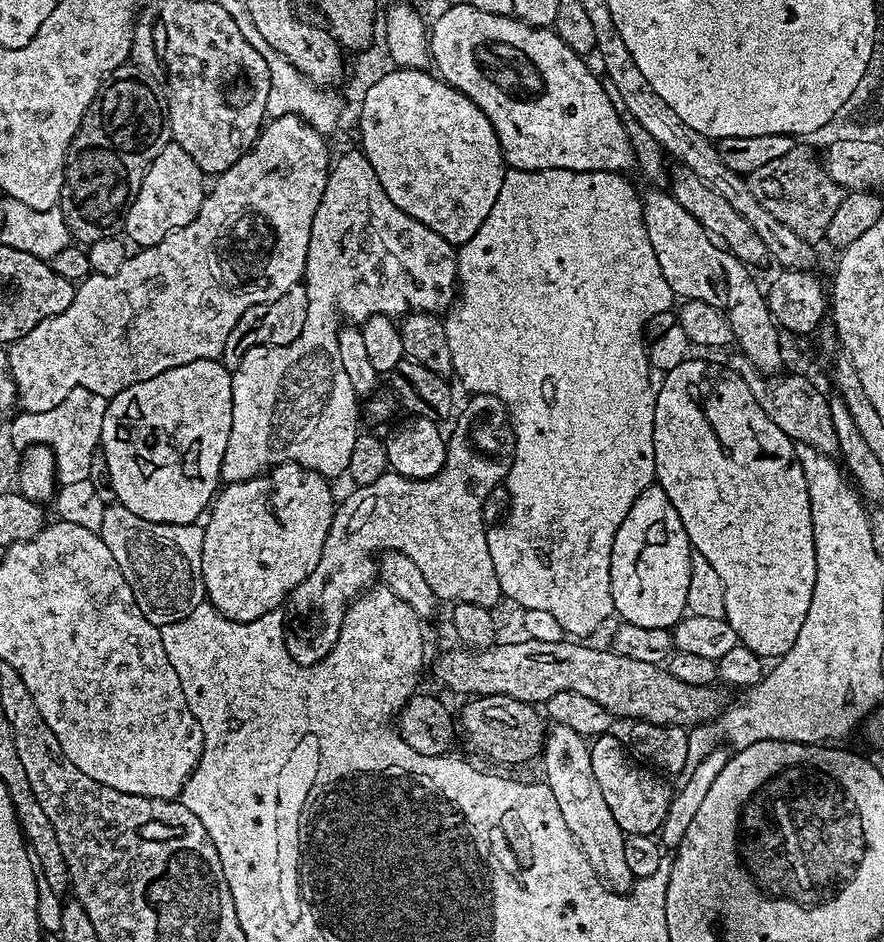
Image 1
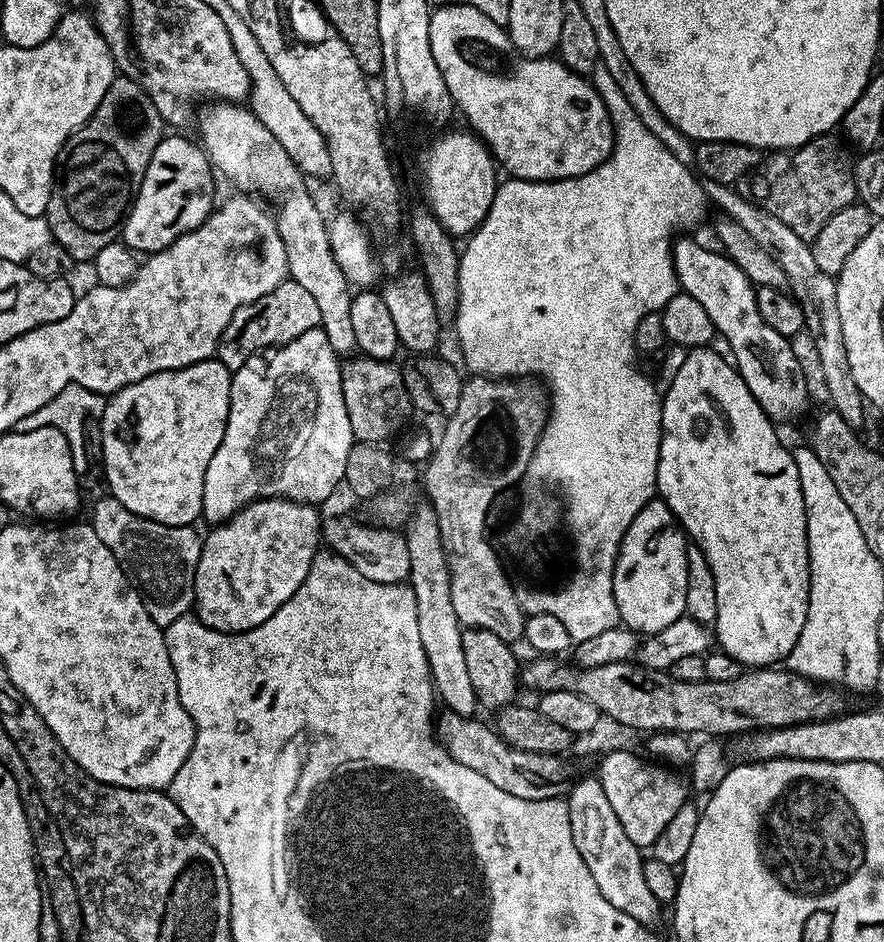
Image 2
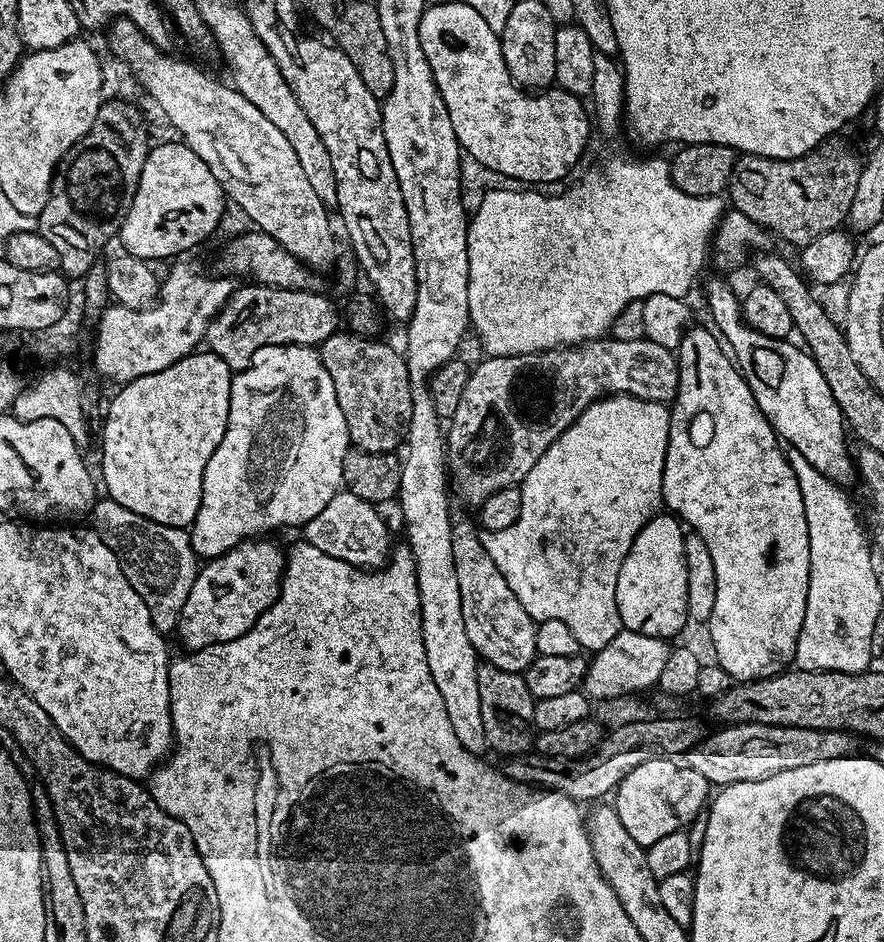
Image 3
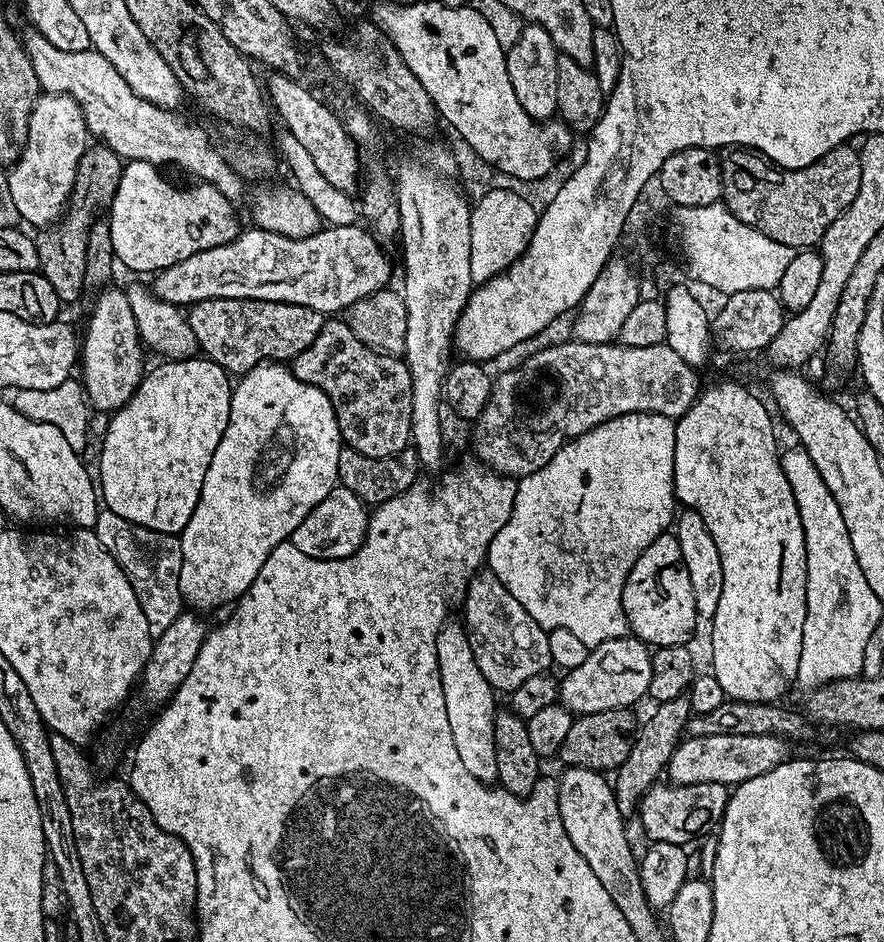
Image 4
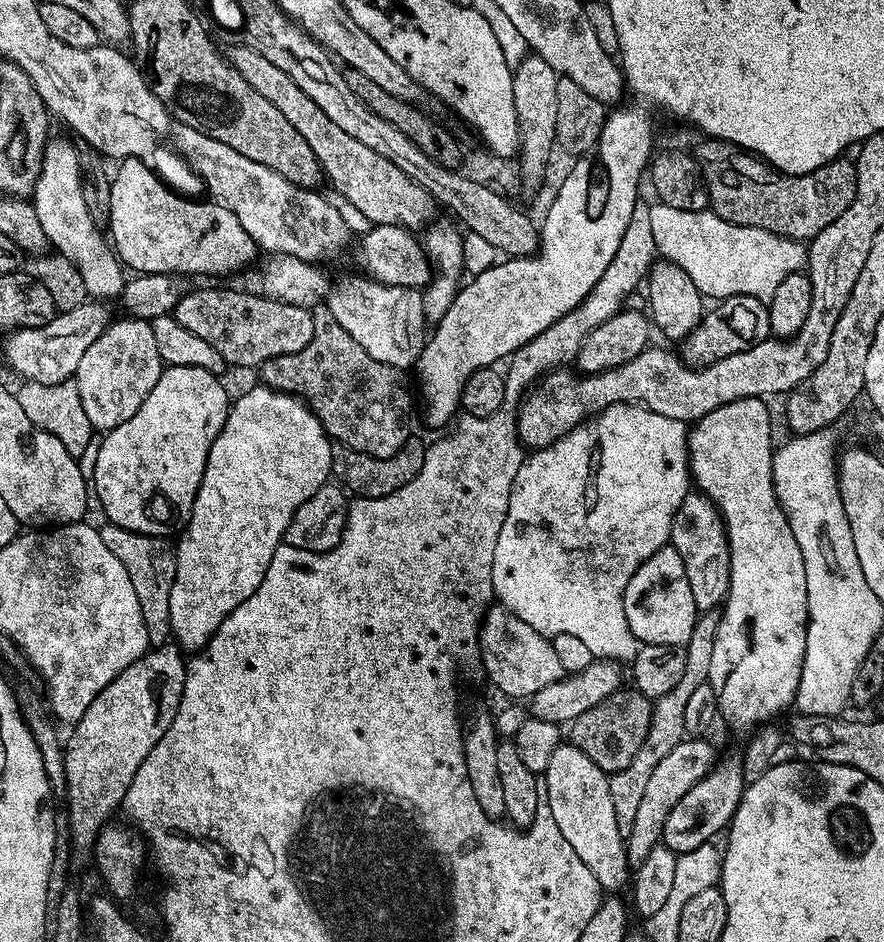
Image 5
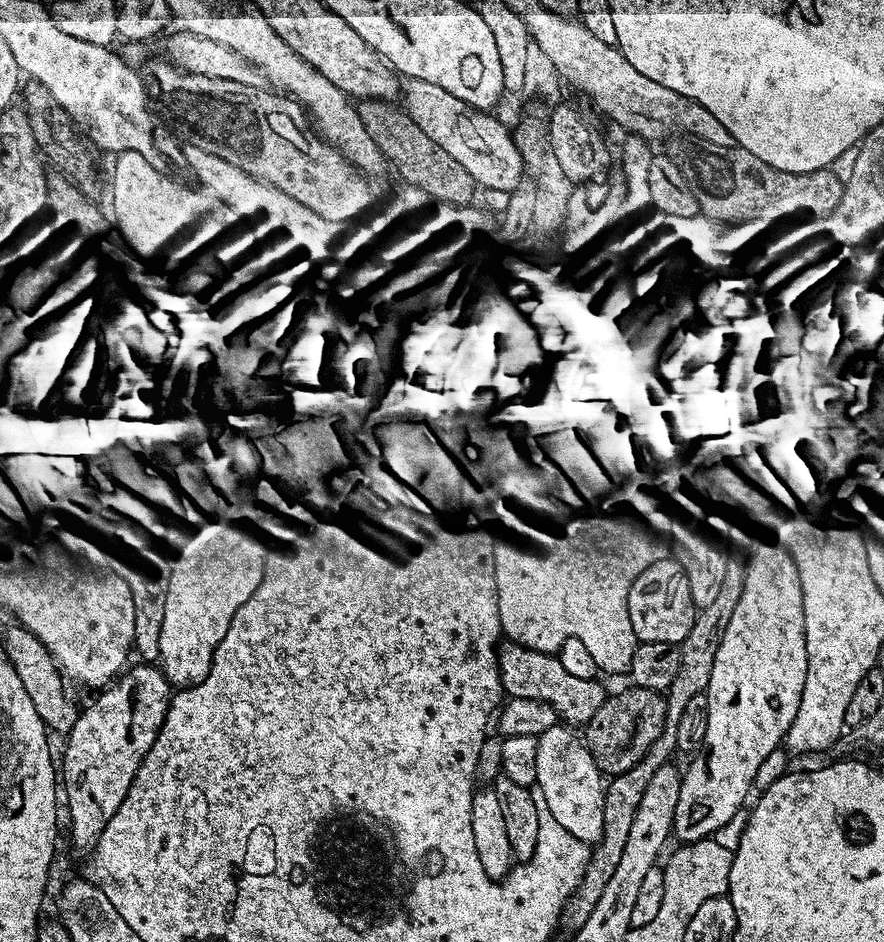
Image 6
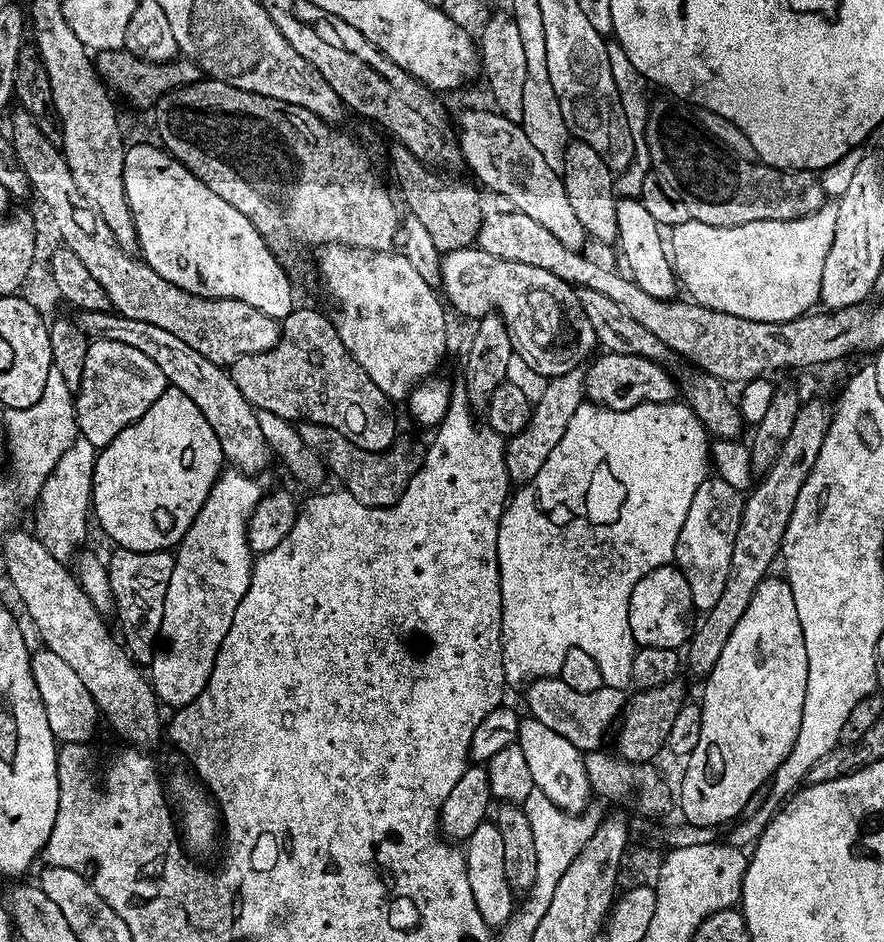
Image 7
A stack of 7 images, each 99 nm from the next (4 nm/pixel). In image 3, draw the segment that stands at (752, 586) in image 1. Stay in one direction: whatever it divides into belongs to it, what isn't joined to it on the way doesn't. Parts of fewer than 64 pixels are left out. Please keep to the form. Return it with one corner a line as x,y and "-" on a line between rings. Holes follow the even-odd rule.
689,327
678,349
680,385
676,391
676,399
671,401
668,414
670,430
662,474
663,507
679,517
695,535
700,536
702,542
706,542
706,550
710,550
710,559
714,562
714,574
718,574
718,598
714,602
714,614
710,614
706,631
712,639
712,648
716,651
715,663
720,664
722,670
726,670
726,674
732,676
733,681
761,680
785,671
796,658
796,639
806,618
806,598
810,586
810,534
806,526
806,511
802,506
802,490
798,486
798,478
790,466
785,449
770,422
762,414
762,410
758,410
758,402
754,402
754,394
744,381
744,375
740,373
733,357
726,351
721,337
711,327
708,327
709,329
696,327

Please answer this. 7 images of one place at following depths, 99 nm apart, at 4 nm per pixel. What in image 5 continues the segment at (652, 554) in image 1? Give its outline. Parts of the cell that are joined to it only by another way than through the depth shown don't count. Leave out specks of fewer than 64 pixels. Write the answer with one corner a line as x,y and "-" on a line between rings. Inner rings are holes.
671,542
658,549
646,562
642,562
642,566
638,566
634,578
630,578
626,586
624,609
626,622
630,622
630,630
640,644
683,646
690,642
690,634
694,634
698,613
694,606
694,594
690,594
690,582
686,578
686,566
682,562
682,554
678,554
678,550

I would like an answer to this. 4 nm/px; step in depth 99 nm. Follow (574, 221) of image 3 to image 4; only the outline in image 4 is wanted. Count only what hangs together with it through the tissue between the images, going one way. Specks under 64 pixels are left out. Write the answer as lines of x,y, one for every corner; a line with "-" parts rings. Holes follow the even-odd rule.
489,188
480,197
481,200
471,205
470,218
470,278
473,285
485,284
490,277
496,276
515,262
528,248
530,238
536,229
538,214
532,206
510,190

